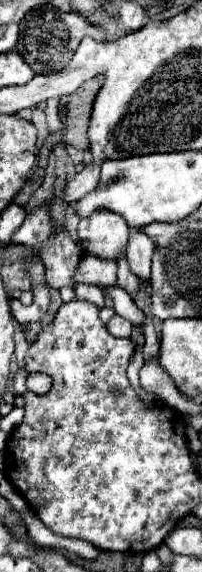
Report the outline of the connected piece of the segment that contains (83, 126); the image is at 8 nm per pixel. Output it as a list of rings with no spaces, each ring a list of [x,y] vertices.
[[[103,76],[87,80],[77,92],[67,96],[67,114],[65,114],[65,128],[59,132],[61,138],[79,148],[87,150],[89,148],[89,138],[87,138],[87,128],[91,120],[91,108],[97,92],[103,86]]]

